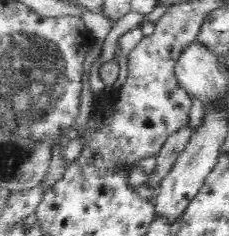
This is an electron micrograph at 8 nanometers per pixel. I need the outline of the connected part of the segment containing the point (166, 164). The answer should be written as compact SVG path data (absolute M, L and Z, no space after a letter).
M187 125L187 127L181 127L179 131L167 139L164 146L155 155L155 169L153 169L153 173L148 175L147 182L143 184L142 188L149 187L151 191L155 191L161 185L161 181L173 169L173 165L175 165L179 154L185 149L187 143L189 143L191 135L192 130Z

